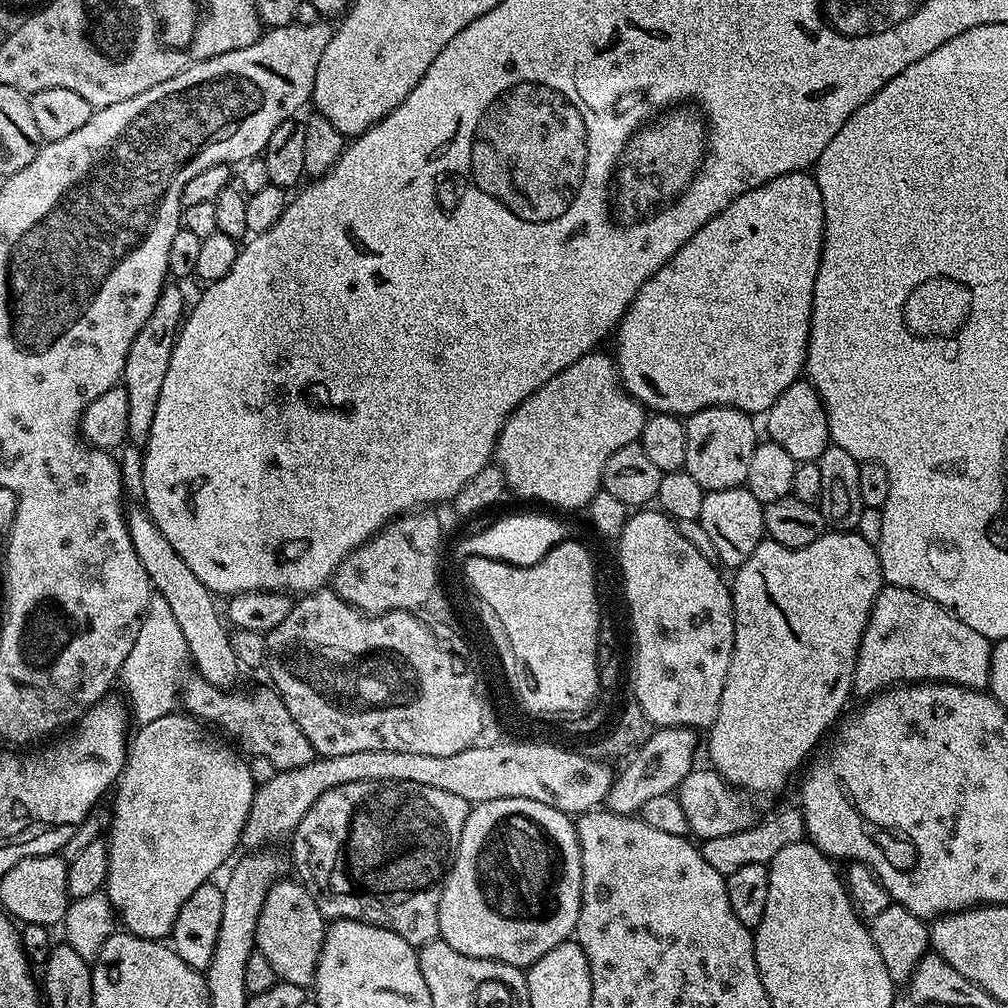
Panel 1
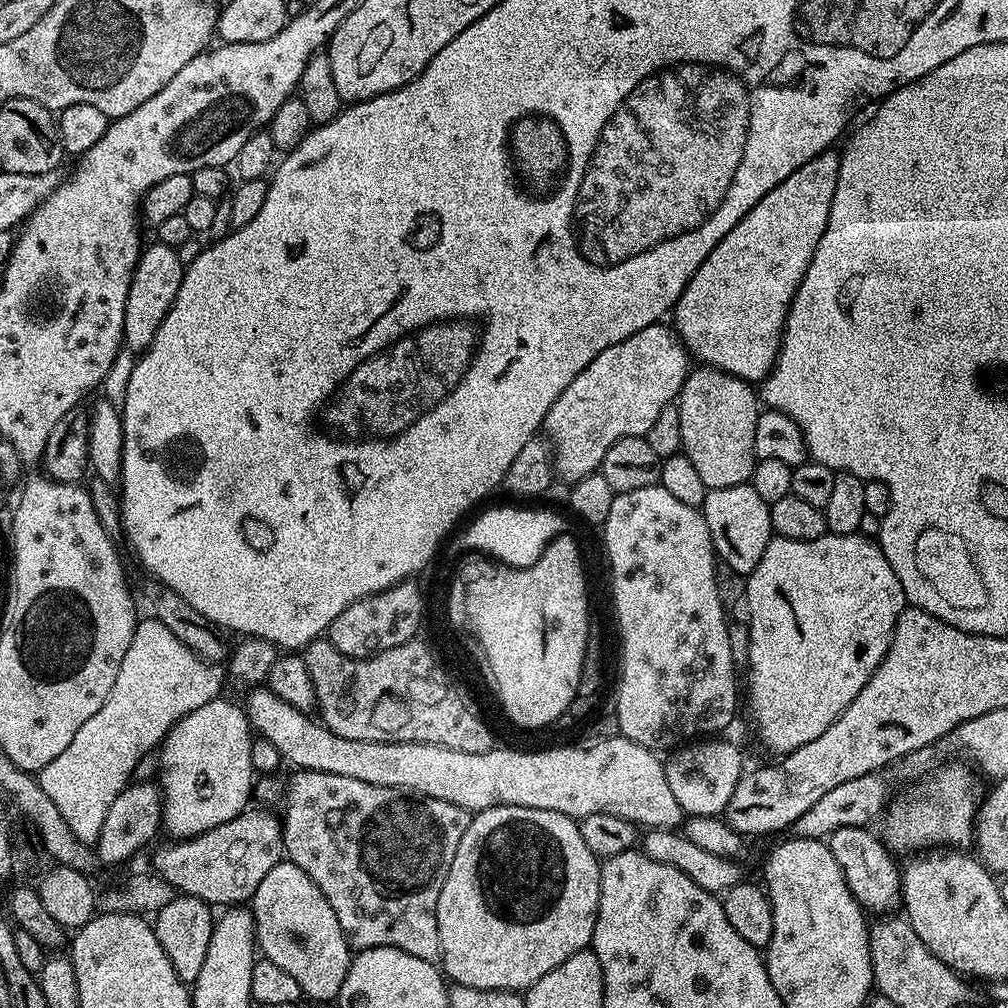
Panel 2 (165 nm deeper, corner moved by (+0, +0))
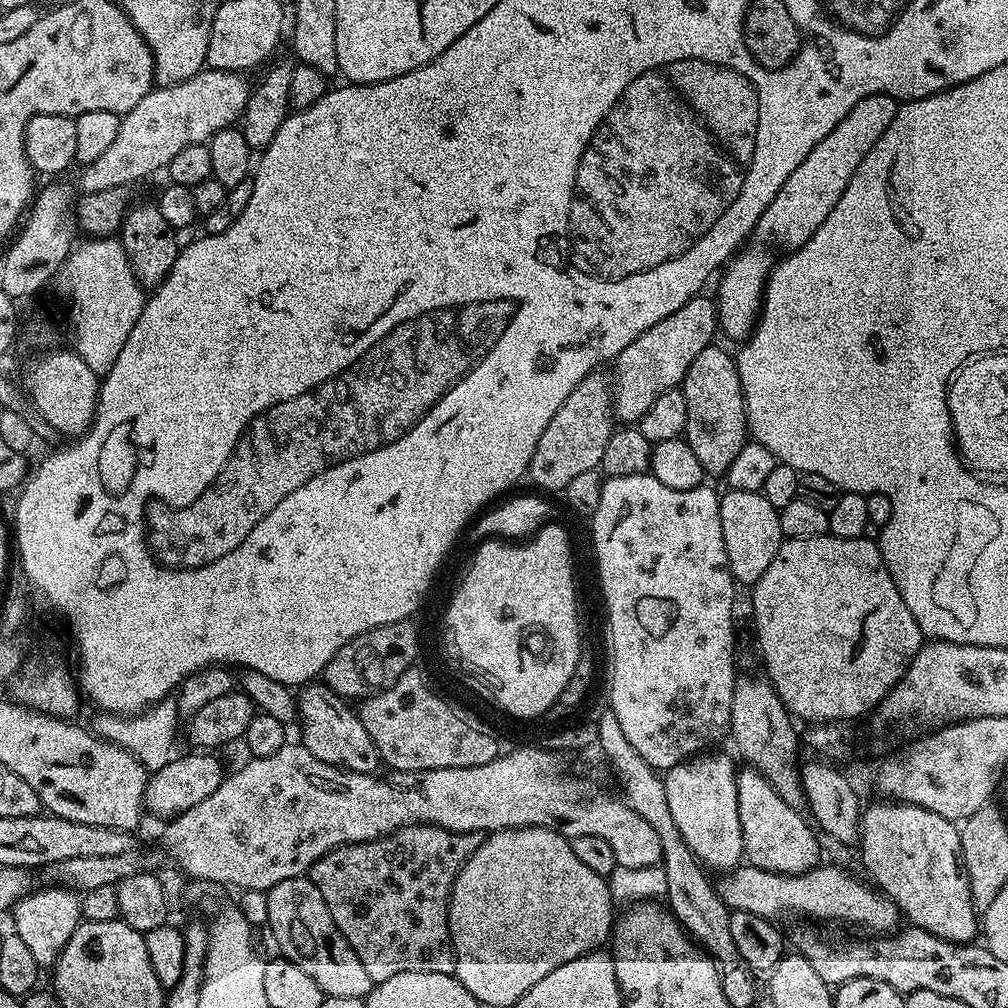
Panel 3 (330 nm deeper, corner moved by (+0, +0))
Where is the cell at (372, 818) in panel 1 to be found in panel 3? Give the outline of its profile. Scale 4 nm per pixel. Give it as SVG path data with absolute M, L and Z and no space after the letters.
M407 824L405 828L375 842L344 844L341 848L336 848L325 854L312 867L310 878L314 882L314 886L318 886L322 898L330 910L330 914L334 918L334 926L338 926L342 938L346 938L346 942L350 942L354 954L358 954L358 962L362 962L362 966L366 969L366 974L370 974L373 984L384 984L386 978L405 974L451 976L455 973L456 958L452 950L452 935L448 933L448 898L452 894L452 884L456 880L456 875L460 872L460 867L471 858L474 850L478 850L478 846L482 846L484 837L485 833L482 832L451 832L433 824Z

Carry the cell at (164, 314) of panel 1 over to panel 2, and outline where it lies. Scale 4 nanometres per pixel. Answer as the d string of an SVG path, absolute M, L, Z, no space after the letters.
M152 242L141 251L130 282L130 294L126 294L124 315L124 344L132 347L133 353L139 354L150 346L154 334L158 334L158 326L162 326L162 318L166 318L178 298L178 286L182 286L186 267L180 255L177 249L159 242Z

